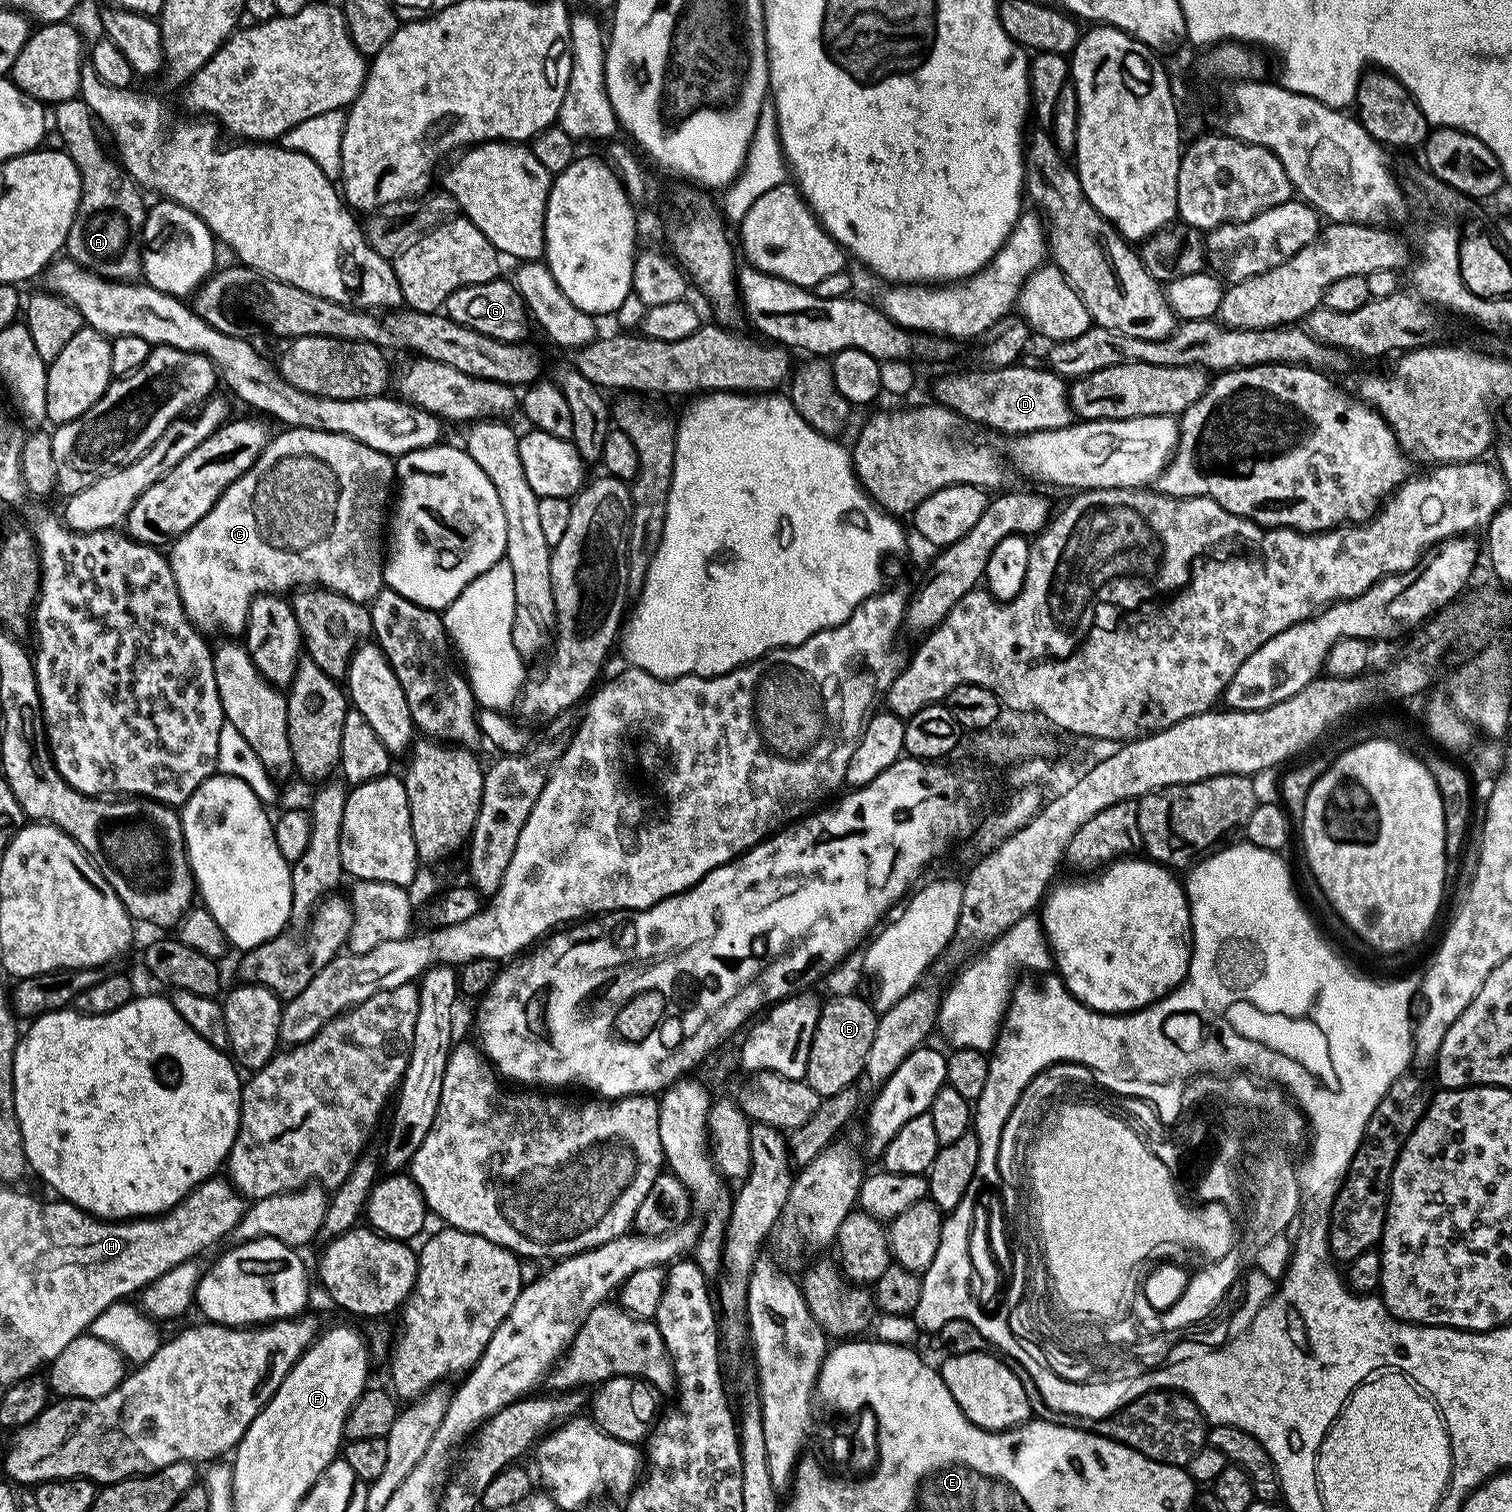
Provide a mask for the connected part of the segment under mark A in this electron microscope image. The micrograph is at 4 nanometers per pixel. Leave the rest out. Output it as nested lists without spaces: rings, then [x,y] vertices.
[[[64,100],[55,105],[54,112],[56,132],[64,143],[61,144],[63,151],[78,166],[82,182],[78,210],[70,226],[66,245],[67,259],[82,266],[87,272],[103,276],[105,280],[135,281],[141,275],[139,251],[124,251],[127,250],[132,235],[135,232],[137,235],[144,226],[146,203],[140,197],[141,189],[136,186],[124,188],[124,176],[120,173],[119,166],[104,153],[104,148],[96,137],[97,125],[93,114],[84,100]]]

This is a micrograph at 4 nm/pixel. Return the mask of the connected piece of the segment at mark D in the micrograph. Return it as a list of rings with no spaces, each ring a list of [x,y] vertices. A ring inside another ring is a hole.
[[[1024,362],[1007,368],[985,367],[981,371],[956,372],[953,376],[942,377],[932,388],[935,403],[954,410],[965,421],[985,424],[996,432],[1008,432],[1009,437],[1058,430],[1073,423],[1065,377],[1044,366],[1027,368]]]

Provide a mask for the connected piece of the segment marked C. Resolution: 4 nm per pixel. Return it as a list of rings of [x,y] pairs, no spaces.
[[[288,428],[271,437],[262,454],[254,464],[246,470],[226,489],[214,502],[214,506],[190,530],[171,541],[166,555],[168,565],[174,574],[174,582],[178,586],[180,601],[184,607],[184,613],[189,620],[200,629],[201,633],[209,634],[217,628],[220,632],[229,632],[229,637],[236,636],[245,631],[248,626],[248,611],[252,605],[252,599],[261,594],[288,594],[301,586],[315,586],[317,588],[328,588],[330,591],[344,595],[356,603],[367,605],[372,601],[380,589],[385,587],[384,583],[384,561],[386,559],[386,544],[384,548],[384,536],[386,540],[386,513],[390,508],[390,497],[394,492],[394,481],[396,478],[396,466],[393,457],[382,454],[378,450],[370,450],[362,442],[358,442],[349,436],[323,432],[322,430],[310,430],[309,428]]]

